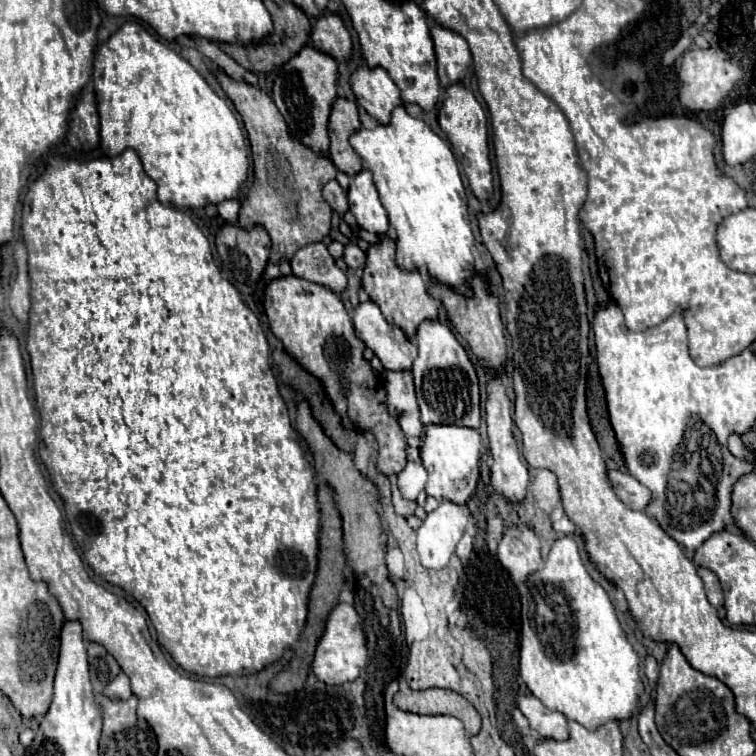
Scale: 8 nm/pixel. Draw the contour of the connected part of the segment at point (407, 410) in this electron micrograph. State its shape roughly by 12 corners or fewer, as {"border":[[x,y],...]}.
{"border":[[383,371],[389,415],[423,437],[411,371]]}

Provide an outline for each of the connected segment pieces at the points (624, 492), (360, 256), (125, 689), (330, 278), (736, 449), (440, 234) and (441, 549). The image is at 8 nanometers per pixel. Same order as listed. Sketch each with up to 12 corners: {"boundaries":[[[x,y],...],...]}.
{"boundaries":[[[609,471],[617,497],[633,511],[645,511],[651,491],[623,471]],[[355,243],[343,251],[347,267],[359,269],[365,263],[363,253]],[[119,673],[103,691],[109,699],[129,699],[131,683]],[[323,243],[299,249],[293,275],[341,293],[345,273]],[[731,433],[727,447],[735,457],[753,461],[755,453],[745,451],[737,433]],[[357,67],[379,121],[349,141],[373,173],[399,267],[469,293],[473,233],[451,149]],[[443,499],[417,529],[425,569],[447,567],[469,513]]]}

